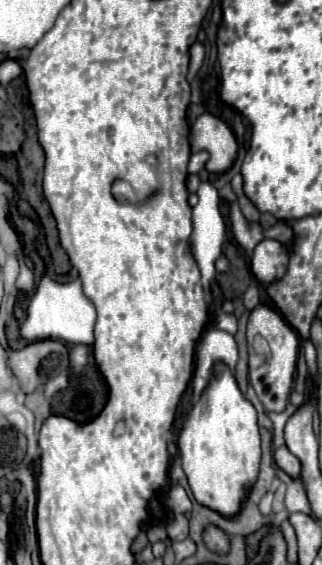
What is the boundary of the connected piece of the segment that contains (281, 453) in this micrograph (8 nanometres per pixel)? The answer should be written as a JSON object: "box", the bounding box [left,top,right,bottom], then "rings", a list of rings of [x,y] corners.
{"box":[275,446,301,480],"rings":[[[281,446],[281,448],[277,448],[275,450],[275,462],[277,462],[277,466],[283,470],[283,472],[287,472],[293,480],[301,480],[301,462],[299,462],[299,458],[295,458],[291,452],[287,452],[287,448],[285,446]]]}

